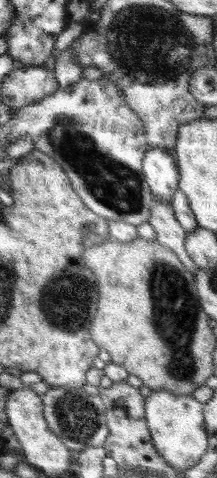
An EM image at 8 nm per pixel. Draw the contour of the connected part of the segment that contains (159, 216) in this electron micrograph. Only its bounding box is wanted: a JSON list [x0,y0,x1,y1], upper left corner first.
[147,198,197,275]

